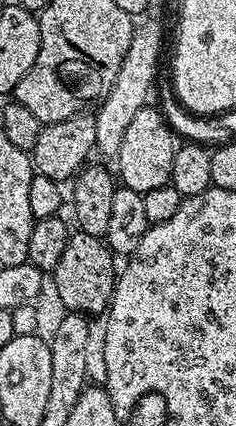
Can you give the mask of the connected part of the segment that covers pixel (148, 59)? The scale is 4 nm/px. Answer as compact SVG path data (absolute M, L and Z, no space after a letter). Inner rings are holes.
M142 22L135 28L132 42L128 45L128 52L124 55L120 72L113 81L112 90L99 102L95 110L96 145L95 150L110 159L115 158L120 149L124 133L132 123L137 111L147 106L150 91L158 75L160 53L162 51L162 29L158 22Z

